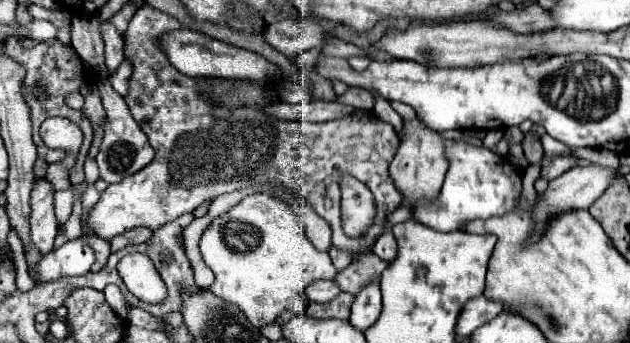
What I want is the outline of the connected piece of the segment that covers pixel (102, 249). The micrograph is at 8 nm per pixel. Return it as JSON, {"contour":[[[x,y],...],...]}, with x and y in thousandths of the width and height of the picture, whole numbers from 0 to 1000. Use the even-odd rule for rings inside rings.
{"contour":[[[133,685],[133,697],[140,703],[140,714],[149,726],[152,738],[152,761],[146,773],[146,790],[159,790],[168,773],[168,755],[175,743],[175,708],[165,697],[156,697],[152,685]]]}

